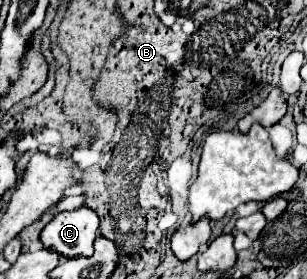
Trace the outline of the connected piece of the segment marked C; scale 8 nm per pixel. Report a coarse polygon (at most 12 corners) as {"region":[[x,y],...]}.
{"region":[[59,212],[41,242],[65,258],[91,256],[99,216]]}

